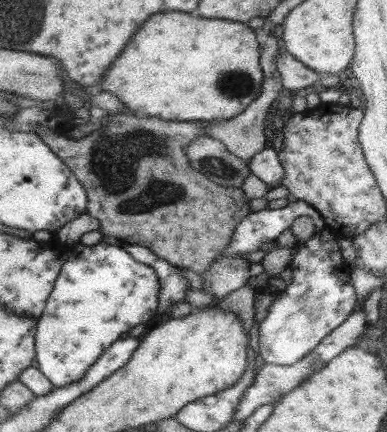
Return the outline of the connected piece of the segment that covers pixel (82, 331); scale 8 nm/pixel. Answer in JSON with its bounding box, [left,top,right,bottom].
[35,240,161,388]

